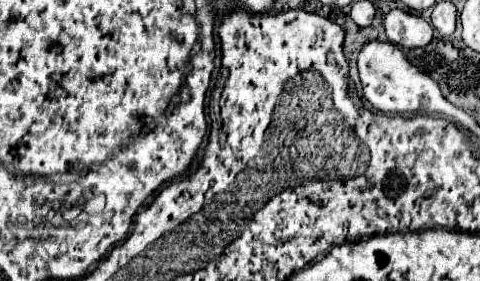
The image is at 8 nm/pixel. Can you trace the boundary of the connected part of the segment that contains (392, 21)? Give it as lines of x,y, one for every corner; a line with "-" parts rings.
394,8
384,16
384,30
392,44
404,48
420,48
432,40
434,28
418,14

